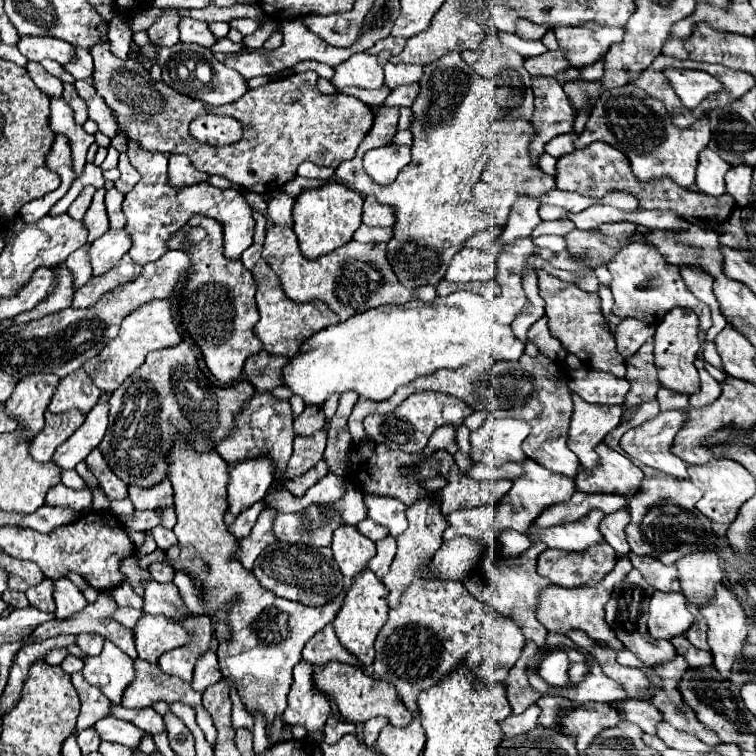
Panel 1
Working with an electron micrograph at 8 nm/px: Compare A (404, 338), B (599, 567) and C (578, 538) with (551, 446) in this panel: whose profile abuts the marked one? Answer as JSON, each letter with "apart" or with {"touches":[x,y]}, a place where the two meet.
{"A":{"touches":[408,383]},"B":"apart","C":"apart"}

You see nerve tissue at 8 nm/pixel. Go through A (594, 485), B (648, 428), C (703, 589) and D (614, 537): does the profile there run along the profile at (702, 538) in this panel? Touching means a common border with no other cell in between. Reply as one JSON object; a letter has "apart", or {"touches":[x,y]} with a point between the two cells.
{"A":{"touches":[642,473]},"B":{"touches":[661,471]},"C":{"touches":[694,551]},"D":{"touches":[624,530]}}

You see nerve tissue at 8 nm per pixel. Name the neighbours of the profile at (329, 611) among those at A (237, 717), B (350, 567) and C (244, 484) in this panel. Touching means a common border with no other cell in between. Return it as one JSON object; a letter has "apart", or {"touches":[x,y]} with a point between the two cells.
{"A":{"touches":[240,699]},"B":"apart","C":{"touches":[227,493]}}

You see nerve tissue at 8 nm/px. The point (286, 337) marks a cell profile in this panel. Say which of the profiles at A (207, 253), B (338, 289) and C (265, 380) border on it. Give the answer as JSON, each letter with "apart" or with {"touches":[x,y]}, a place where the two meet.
{"A":{"touches":[255,302]},"B":{"touches":[281,285]},"C":{"touches":[274,355]}}

